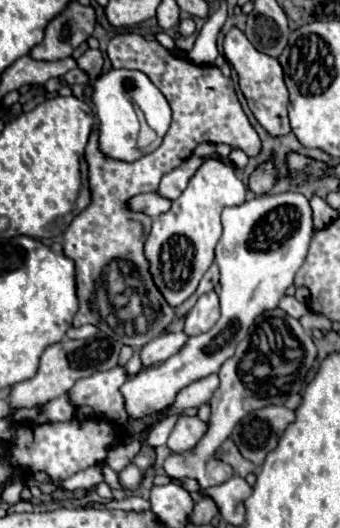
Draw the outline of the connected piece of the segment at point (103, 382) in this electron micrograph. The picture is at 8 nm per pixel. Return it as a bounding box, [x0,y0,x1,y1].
[68,366,126,416]

